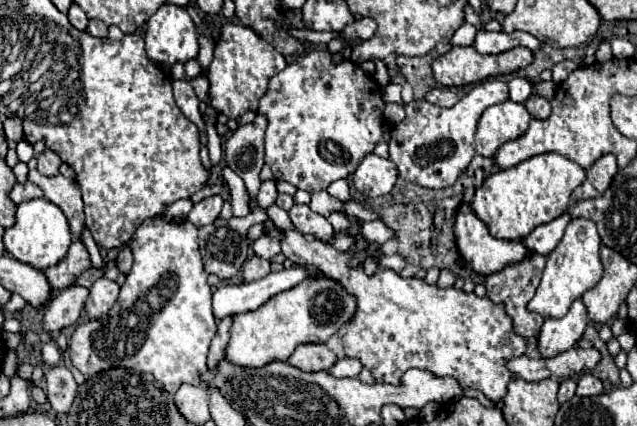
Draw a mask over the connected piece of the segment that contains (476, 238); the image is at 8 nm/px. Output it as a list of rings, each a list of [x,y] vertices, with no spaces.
[[[458,213],[454,221],[454,233],[456,233],[456,247],[460,247],[460,255],[464,255],[464,263],[468,263],[468,269],[484,277],[502,271],[504,267],[508,267],[508,263],[518,263],[520,259],[524,259],[524,255],[534,255],[532,251],[528,251],[528,247],[524,247],[522,241],[494,239],[488,227],[474,213]]]

